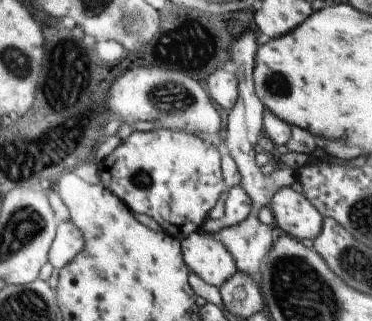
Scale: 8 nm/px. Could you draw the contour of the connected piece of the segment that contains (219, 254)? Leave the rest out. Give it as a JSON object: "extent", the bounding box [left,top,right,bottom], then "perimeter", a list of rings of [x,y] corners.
{"extent":[182,232,237,288],"perimeter":[[[196,232],[182,243],[188,267],[206,283],[219,288],[237,274],[236,260],[222,241]]]}

